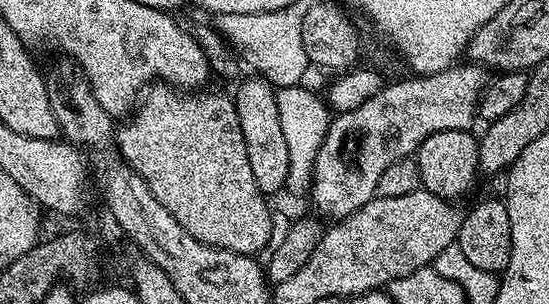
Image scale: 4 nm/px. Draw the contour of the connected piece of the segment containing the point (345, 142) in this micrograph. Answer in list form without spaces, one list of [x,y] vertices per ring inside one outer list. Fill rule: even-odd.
[[[456,64],[436,74],[410,76],[411,78],[403,78],[400,82],[388,81],[375,96],[365,100],[359,108],[336,113],[332,117],[331,127],[328,128],[325,140],[317,152],[315,176],[309,191],[312,204],[320,210],[318,213],[324,219],[348,218],[370,198],[376,197],[375,189],[377,180],[381,180],[381,172],[385,172],[389,164],[397,164],[397,160],[412,157],[418,151],[419,145],[429,136],[433,136],[433,132],[471,130],[474,127],[474,122],[477,122],[479,97],[487,87],[489,74],[484,67],[474,64],[463,65]]]

